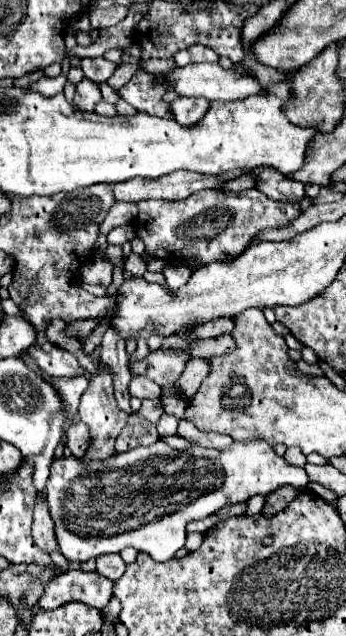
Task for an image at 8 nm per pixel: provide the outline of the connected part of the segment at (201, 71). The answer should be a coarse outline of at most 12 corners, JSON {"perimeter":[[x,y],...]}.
{"perimeter":[[190,64],[164,76],[180,96],[210,102],[262,92],[252,76],[220,64]]}

